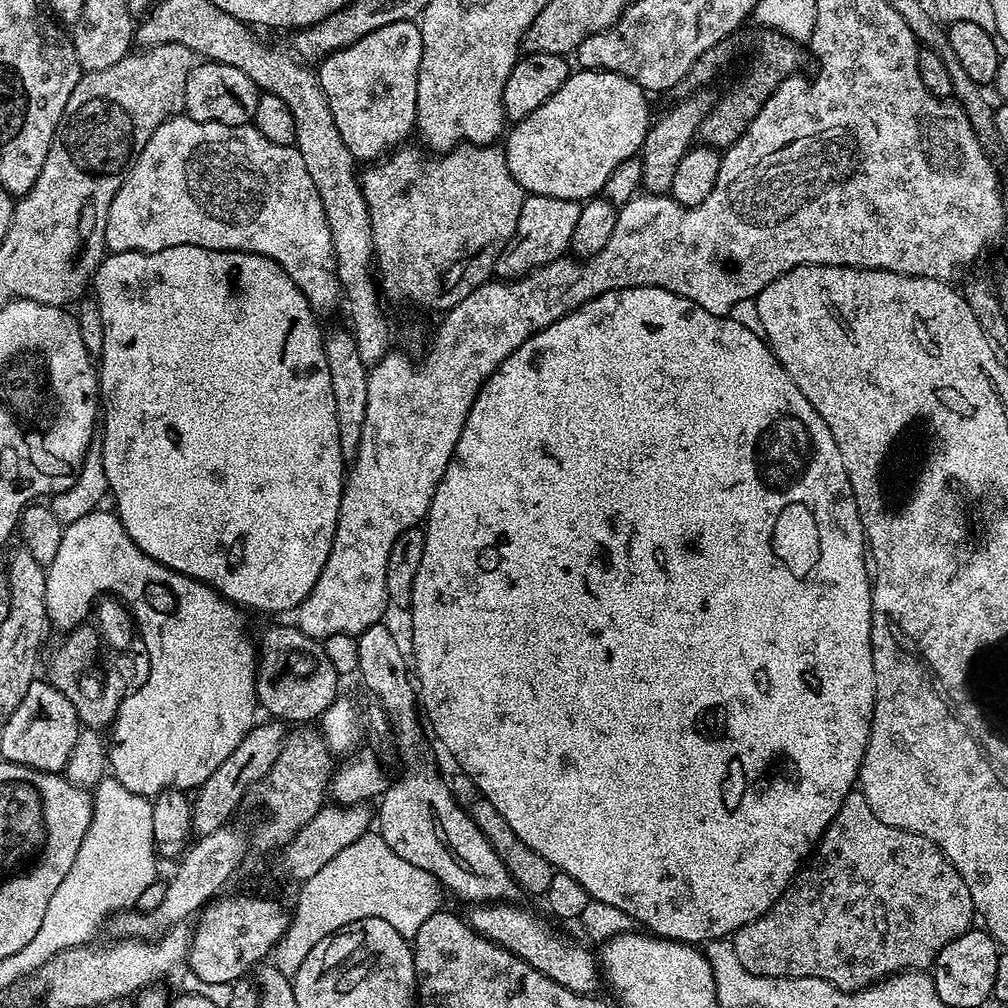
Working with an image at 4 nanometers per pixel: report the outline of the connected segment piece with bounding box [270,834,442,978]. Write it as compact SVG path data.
M366 834L358 842L350 842L346 850L334 854L314 878L299 885L300 897L296 900L296 912L291 913L288 930L275 944L270 953L270 962L279 972L293 977L298 966L330 934L342 926L362 918L382 918L390 922L398 934L406 938L418 934L418 929L430 914L441 911L442 889L438 881L426 870L410 866L406 858L398 858L390 846L378 834Z

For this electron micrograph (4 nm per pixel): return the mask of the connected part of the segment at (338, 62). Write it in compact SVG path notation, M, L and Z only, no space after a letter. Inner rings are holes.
M399 20L398 22L390 22L390 26L382 26L378 30L374 30L370 34L366 34L362 38L358 38L358 42L354 42L345 48L339 48L337 52L332 52L325 56L318 64L318 75L320 85L328 99L330 106L330 114L334 114L334 126L338 126L338 134L342 134L342 142L346 142L346 150L350 150L350 154L357 162L376 162L381 158L387 157L393 150L401 147L405 143L404 140L408 135L413 135L416 128L416 103L418 102L418 70L422 62L422 34L420 33L419 23L411 20Z

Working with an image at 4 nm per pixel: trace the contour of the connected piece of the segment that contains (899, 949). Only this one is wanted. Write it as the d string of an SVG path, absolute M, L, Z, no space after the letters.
M859 790L851 792L842 802L838 814L834 814L830 826L818 841L819 852L821 864L809 863L807 866L801 867L792 883L788 885L788 889L778 898L778 902L774 902L774 906L770 906L770 910L766 914L762 914L754 922L742 926L731 937L730 943L734 954L738 954L738 962L742 962L742 966L746 966L746 970L750 970L750 974L822 978L834 985L835 988L843 989L844 992L854 992L857 988L867 988L869 984L893 974L931 969L941 950L950 942L954 942L954 938L958 938L973 927L972 920L974 921L976 916L976 907L970 898L970 890L966 886L966 882L962 882L962 874L958 874L958 870L948 861L944 851L938 846L934 846L934 842L930 842L930 838L922 838L913 832L886 826L886 822L882 822L872 813L863 792Z

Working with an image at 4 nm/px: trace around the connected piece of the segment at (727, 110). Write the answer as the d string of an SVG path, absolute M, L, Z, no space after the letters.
M760 30L760 33L752 40L752 61L748 64L748 69L744 72L740 84L736 84L720 101L716 104L716 109L709 111L700 123L698 136L705 145L717 150L726 150L743 132L748 128L748 123L758 114L758 110L768 101L768 96L780 85L782 81L790 76L795 76L801 71L804 64L804 52L801 41L791 40L782 32L771 30Z

